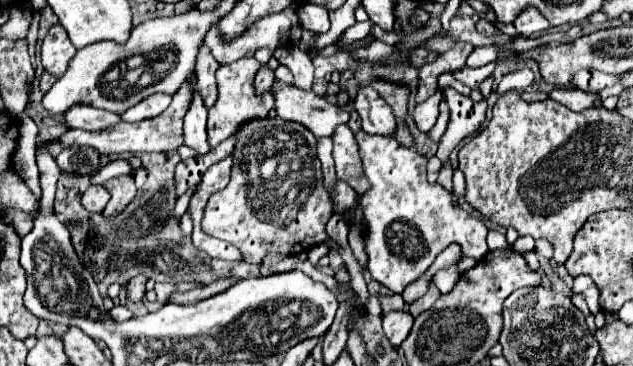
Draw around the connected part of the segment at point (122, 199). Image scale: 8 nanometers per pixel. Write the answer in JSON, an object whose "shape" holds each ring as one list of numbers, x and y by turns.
{"shape":[[125,175,125,177,119,177,115,181,109,181,107,185,103,185,109,193,111,193,111,201,107,203,105,211,103,211,103,217,117,217,137,195,137,187,135,187,135,181,131,175]]}

